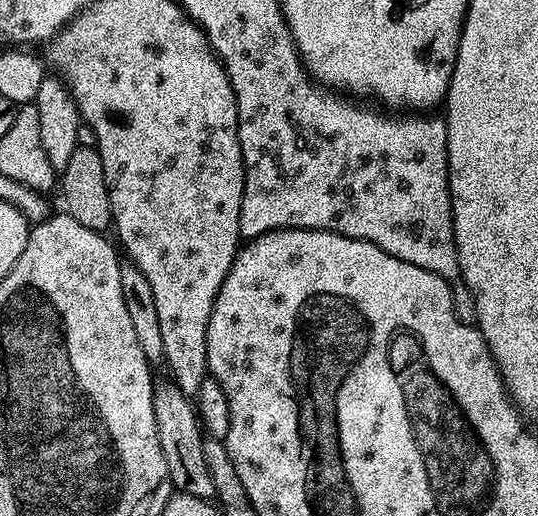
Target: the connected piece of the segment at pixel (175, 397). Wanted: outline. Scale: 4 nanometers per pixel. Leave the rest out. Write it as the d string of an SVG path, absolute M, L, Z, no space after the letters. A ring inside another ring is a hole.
M174 381L159 382L155 388L153 412L157 416L157 432L161 440L161 452L165 452L165 464L169 464L171 485L178 493L214 499L213 476L209 476L209 467L205 465L205 431L197 413L194 401L175 385Z

